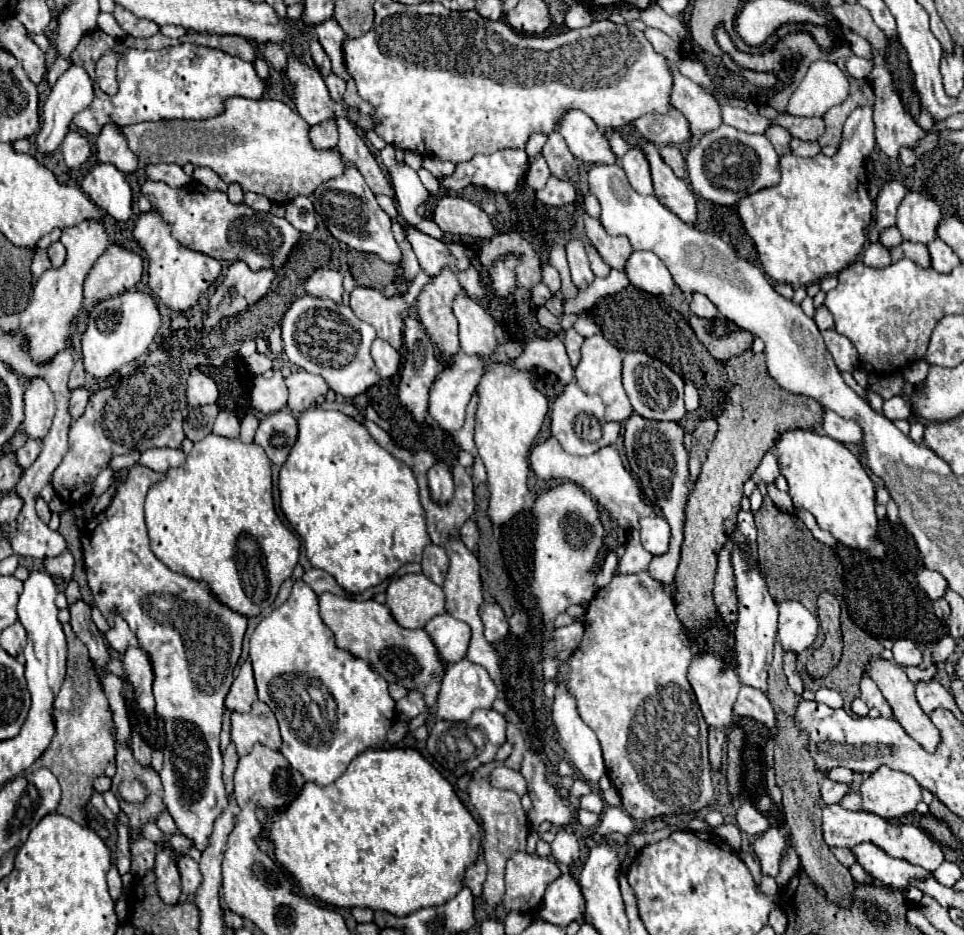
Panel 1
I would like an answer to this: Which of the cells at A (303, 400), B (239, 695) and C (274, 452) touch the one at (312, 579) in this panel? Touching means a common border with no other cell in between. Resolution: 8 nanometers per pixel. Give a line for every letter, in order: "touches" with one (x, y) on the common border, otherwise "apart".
A: apart
B: apart
C: apart

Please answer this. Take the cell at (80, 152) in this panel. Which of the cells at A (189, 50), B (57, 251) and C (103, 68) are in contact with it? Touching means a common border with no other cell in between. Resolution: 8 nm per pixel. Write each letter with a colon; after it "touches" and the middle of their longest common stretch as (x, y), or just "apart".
A: touches (81, 130)
B: apart
C: apart

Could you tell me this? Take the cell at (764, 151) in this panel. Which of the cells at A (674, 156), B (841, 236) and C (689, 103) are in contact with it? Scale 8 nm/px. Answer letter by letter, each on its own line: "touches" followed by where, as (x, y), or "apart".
A: touches (685, 166)
B: touches (764, 187)
C: touches (707, 133)

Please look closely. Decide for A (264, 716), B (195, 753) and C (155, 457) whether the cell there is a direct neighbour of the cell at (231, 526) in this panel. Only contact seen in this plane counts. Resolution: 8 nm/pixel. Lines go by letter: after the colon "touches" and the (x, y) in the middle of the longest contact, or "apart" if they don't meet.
A: apart
B: touches (174, 569)
C: touches (179, 466)

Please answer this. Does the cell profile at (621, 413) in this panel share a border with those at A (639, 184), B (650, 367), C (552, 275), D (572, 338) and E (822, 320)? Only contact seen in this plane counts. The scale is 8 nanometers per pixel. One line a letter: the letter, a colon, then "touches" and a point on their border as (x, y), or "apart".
A: apart
B: touches (628, 400)
C: apart
D: touches (580, 353)
E: apart

